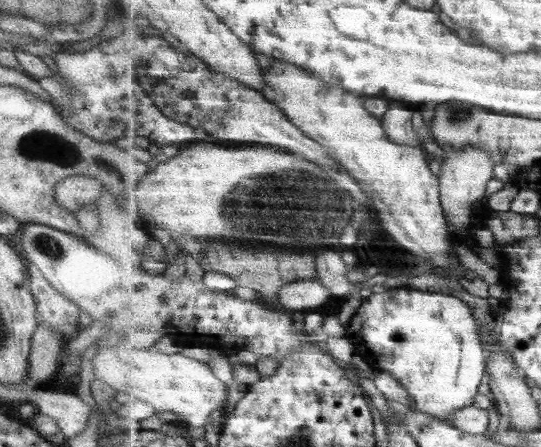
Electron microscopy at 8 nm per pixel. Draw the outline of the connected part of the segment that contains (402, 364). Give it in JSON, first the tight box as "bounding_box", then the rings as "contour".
{"bounding_box":[348,288,488,423],"contour":[[[391,288],[386,292],[372,294],[350,319],[348,337],[376,371],[388,371],[403,382],[406,391],[412,395],[411,407],[428,413],[437,419],[453,423],[452,415],[460,409],[476,405],[479,389],[488,369],[488,351],[483,347],[481,325],[473,315],[471,307],[451,293],[431,293],[430,291],[406,291]]]}

